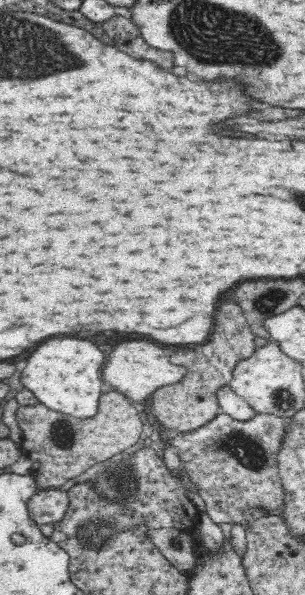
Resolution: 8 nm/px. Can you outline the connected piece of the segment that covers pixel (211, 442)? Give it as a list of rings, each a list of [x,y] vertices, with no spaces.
[[[226,413],[206,423],[202,428],[180,433],[171,438],[169,445],[178,449],[189,477],[198,485],[206,512],[215,523],[239,524],[243,529],[251,529],[250,523],[265,516],[279,516],[284,506],[285,490],[278,468],[278,453],[284,446],[284,437],[288,432],[287,419],[271,414],[255,414],[249,421],[237,421]]]

